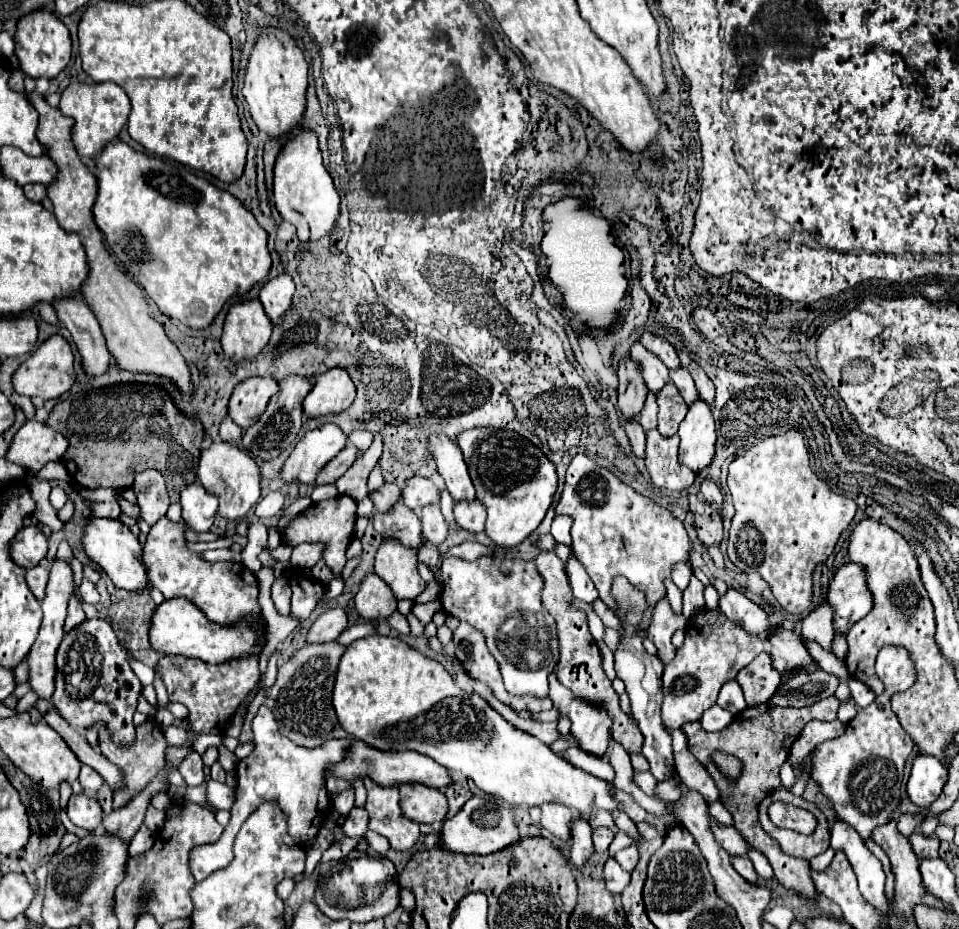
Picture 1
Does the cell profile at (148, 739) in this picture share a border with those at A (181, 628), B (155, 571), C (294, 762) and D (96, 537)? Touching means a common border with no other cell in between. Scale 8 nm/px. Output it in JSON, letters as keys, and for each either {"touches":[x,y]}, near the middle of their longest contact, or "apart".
{"A":"apart","B":"apart","C":"apart","D":"apart"}

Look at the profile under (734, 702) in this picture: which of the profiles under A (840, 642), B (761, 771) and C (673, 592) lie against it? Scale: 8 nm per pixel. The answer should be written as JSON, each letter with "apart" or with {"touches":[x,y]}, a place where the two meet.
{"A":"apart","B":{"touches":[741,711]},"C":"apart"}

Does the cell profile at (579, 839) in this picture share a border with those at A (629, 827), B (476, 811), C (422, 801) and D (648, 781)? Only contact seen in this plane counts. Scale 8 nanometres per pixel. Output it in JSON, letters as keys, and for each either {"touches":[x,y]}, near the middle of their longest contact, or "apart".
{"A":"apart","B":"apart","C":"apart","D":"apart"}

